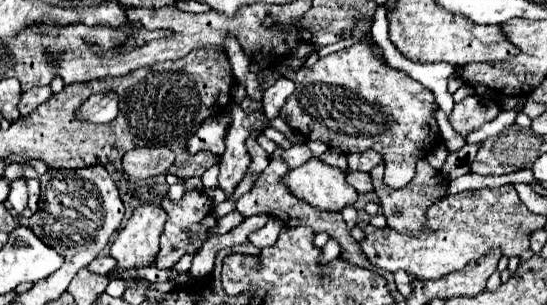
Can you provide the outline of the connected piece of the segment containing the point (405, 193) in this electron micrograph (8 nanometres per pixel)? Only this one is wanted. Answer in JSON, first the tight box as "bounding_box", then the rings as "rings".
{"bounding_box":[370,158,448,234],"rings":[[[422,158],[422,160],[418,162],[418,166],[416,166],[416,176],[414,176],[404,188],[394,190],[394,188],[386,186],[386,182],[384,182],[384,170],[385,164],[380,164],[380,166],[376,166],[376,168],[370,172],[370,176],[372,176],[374,192],[376,192],[378,198],[380,198],[382,212],[384,212],[384,216],[386,216],[386,220],[388,220],[388,226],[394,228],[394,230],[398,230],[398,232],[402,232],[402,234],[418,234],[418,232],[424,228],[424,212],[426,212],[426,208],[442,196],[448,180],[444,180],[444,176],[442,176],[440,172],[436,172],[436,170]]]}

